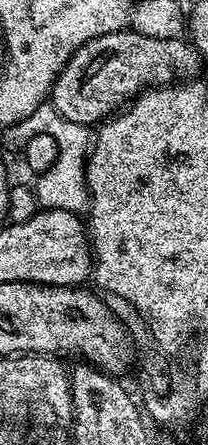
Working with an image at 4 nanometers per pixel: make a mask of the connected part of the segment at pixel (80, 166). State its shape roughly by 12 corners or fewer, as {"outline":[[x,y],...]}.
{"outline":[[41,104],[28,121],[56,138],[58,157],[37,177],[37,203],[69,212],[90,203],[87,125]]}

